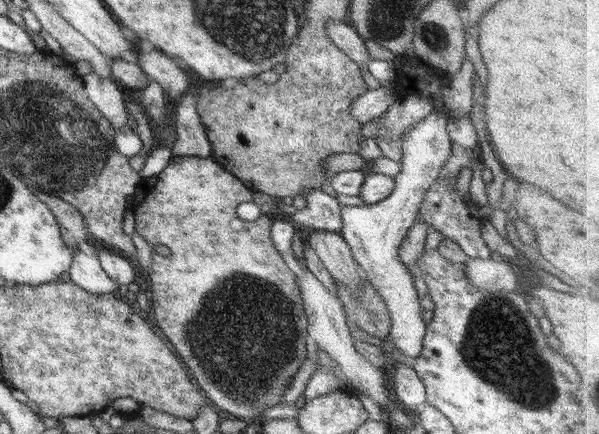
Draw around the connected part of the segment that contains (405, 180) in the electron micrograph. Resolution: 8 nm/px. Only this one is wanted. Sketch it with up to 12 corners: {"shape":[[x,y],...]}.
{"shape":[[442,112],[402,134],[385,200],[342,205],[341,237],[407,357],[426,325],[399,246],[451,158]]}

